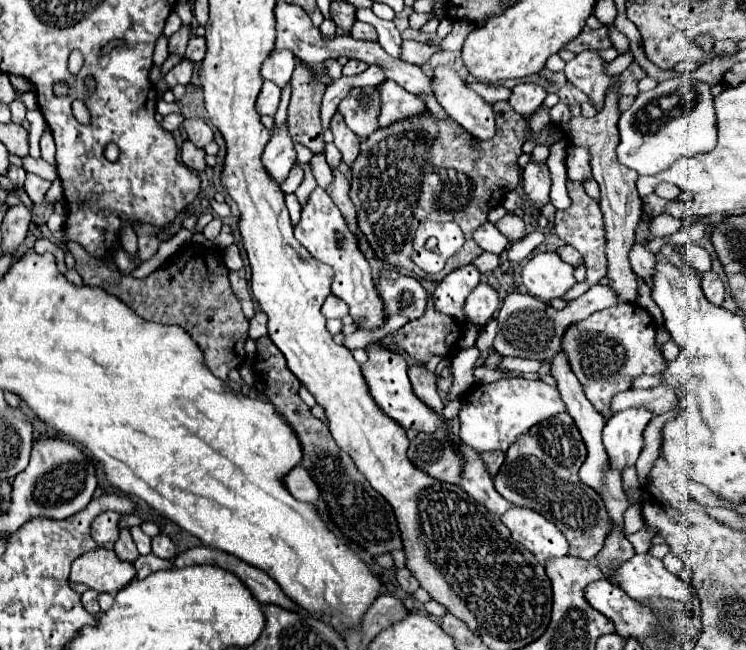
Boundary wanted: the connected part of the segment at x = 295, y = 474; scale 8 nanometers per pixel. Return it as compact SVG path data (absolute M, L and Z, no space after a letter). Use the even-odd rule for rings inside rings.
M293 467L289 473L283 475L283 485L285 489L297 499L297 501L305 501L305 503L313 503L317 499L321 499L321 491L317 491L313 479L309 479L309 471L305 471L303 467Z

